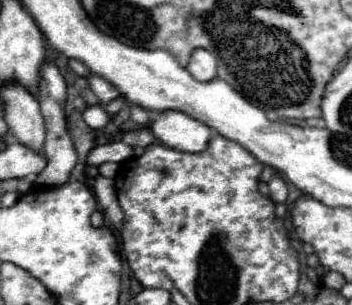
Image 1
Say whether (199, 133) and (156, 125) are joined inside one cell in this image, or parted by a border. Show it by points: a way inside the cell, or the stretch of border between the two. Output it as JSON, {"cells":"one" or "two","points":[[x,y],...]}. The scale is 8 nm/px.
{"cells":"one","points":[[178,134]]}

